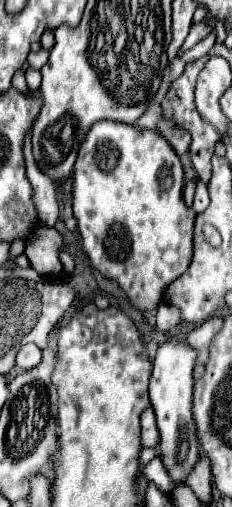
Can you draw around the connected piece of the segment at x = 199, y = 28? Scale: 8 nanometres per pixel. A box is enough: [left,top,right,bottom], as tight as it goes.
[180,22,210,54]

